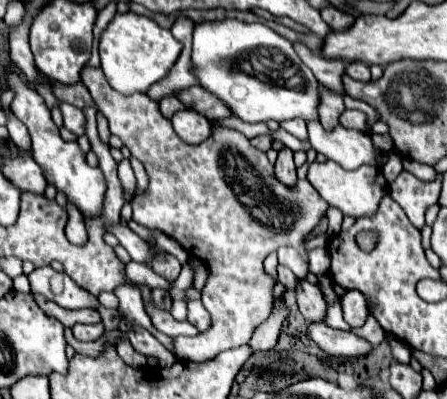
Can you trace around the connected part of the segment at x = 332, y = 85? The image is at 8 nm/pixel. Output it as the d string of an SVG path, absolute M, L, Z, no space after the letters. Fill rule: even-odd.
M296 43L294 45L296 53L300 55L300 59L304 61L304 65L308 65L314 73L314 77L330 91L334 93L340 93L340 95L346 95L344 93L344 85L342 85L342 75L346 71L346 65L344 61L328 61L328 59L322 59L320 55L312 53L306 45L302 43Z

